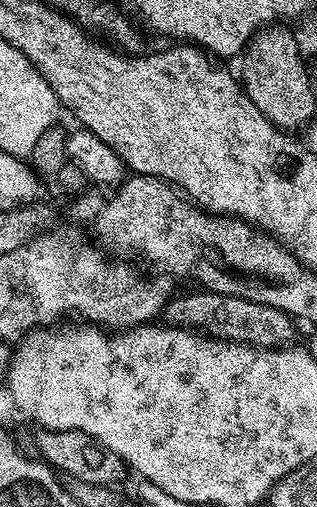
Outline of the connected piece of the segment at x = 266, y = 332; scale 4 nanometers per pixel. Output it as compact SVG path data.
M197 290L197 295L173 298L162 315L171 326L187 327L214 339L228 339L231 343L249 343L251 347L282 347L293 342L297 324L293 316L282 309L255 303L233 295L219 295L213 291Z

